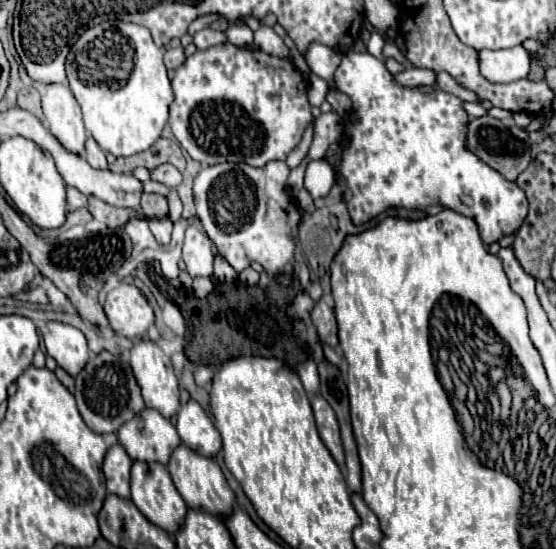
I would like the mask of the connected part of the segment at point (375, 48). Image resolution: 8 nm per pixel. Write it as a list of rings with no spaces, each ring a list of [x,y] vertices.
[[[373,32],[373,34],[371,34],[371,38],[369,38],[369,42],[367,42],[367,50],[369,50],[373,56],[381,58],[381,50],[383,50],[383,38],[381,38],[381,34],[379,34],[379,32]]]

